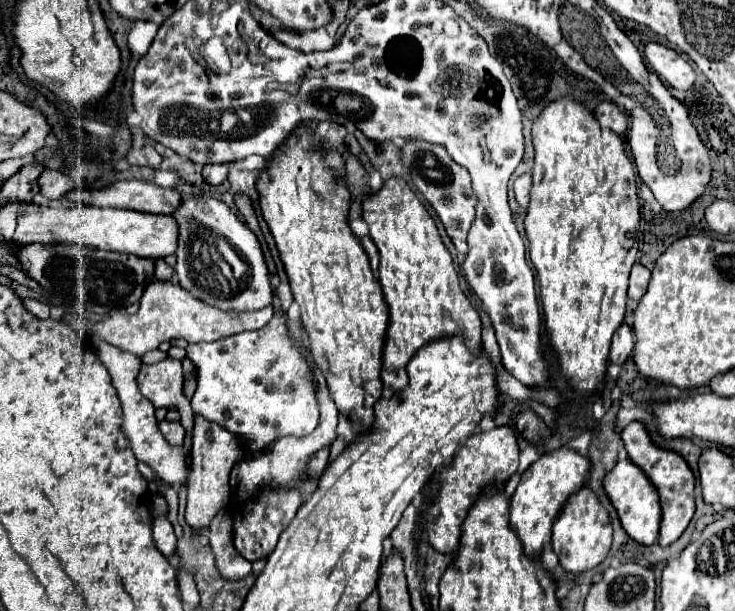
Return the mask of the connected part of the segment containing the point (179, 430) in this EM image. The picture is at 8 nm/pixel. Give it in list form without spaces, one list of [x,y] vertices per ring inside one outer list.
[[[162,421],[162,423],[160,423],[160,431],[162,431],[162,435],[164,435],[172,445],[182,445],[182,443],[184,443],[184,427],[182,427],[180,423]]]

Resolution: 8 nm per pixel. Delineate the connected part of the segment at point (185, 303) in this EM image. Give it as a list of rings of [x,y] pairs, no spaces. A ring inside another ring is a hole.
[[[156,281],[146,287],[146,291],[140,299],[140,309],[134,315],[112,315],[103,318],[102,321],[91,321],[84,314],[66,313],[63,317],[65,323],[71,325],[75,331],[86,330],[80,339],[89,334],[96,335],[98,339],[102,339],[110,345],[130,351],[140,357],[171,339],[188,339],[188,343],[217,341],[242,331],[260,329],[272,319],[272,305],[258,309],[256,315],[248,313],[248,311],[225,311],[218,307],[212,307],[212,305],[206,305],[200,299],[192,297],[176,281]],[[174,297],[180,297],[180,299],[174,303]],[[162,299],[166,299],[166,303],[162,303]]]

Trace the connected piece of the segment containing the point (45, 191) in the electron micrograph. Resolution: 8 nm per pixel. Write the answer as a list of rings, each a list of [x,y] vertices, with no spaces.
[[[46,169],[40,175],[38,183],[40,183],[40,193],[50,201],[60,199],[62,195],[66,195],[68,191],[74,189],[74,181],[72,179],[70,179],[70,187],[68,187],[68,175],[64,175],[60,171],[52,171],[52,169]]]

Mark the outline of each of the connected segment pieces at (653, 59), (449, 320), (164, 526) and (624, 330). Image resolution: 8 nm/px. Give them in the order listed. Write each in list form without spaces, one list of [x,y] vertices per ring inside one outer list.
[[[648,43],[646,45],[646,59],[650,61],[652,71],[672,85],[678,91],[688,91],[692,89],[696,81],[696,73],[692,65],[674,49],[664,47],[660,43]]]
[[[390,177],[388,181],[384,181],[380,191],[362,197],[362,219],[368,223],[370,239],[376,243],[378,253],[380,253],[378,281],[380,281],[384,301],[390,311],[386,341],[384,341],[384,349],[382,349],[382,375],[380,377],[382,377],[382,383],[388,385],[392,391],[400,391],[404,387],[404,379],[406,379],[406,363],[424,343],[462,333],[466,345],[472,351],[478,351],[480,343],[482,343],[482,339],[480,339],[482,321],[480,321],[478,311],[472,307],[472,303],[466,299],[466,295],[460,287],[452,257],[440,239],[434,219],[430,217],[430,213],[422,205],[422,201],[414,195],[414,191],[408,187],[408,183],[404,179]]]
[[[158,517],[154,521],[154,541],[156,541],[156,547],[162,549],[162,553],[166,557],[174,557],[176,535],[174,535],[174,529],[166,517]]]
[[[622,325],[614,337],[612,337],[612,347],[610,347],[610,363],[616,365],[624,365],[630,351],[634,347],[634,337],[632,337],[632,329],[628,325]]]

